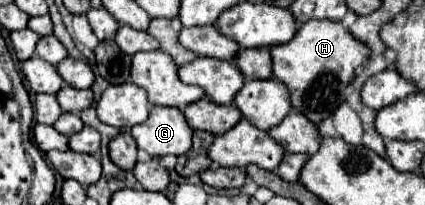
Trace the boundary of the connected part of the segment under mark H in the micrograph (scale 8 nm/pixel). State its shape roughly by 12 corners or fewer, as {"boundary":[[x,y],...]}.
{"boundary":[[313,19],[271,47],[273,77],[313,123],[331,117],[371,49]]}

